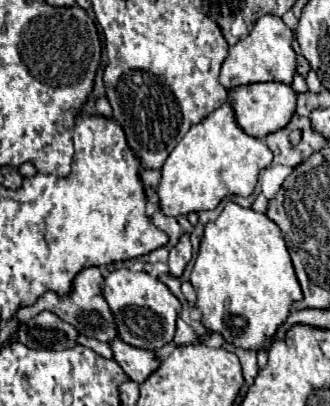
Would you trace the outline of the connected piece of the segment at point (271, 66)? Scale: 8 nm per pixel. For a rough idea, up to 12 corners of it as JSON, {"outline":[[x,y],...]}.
{"outline":[[260,16],[228,50],[226,90],[256,82],[292,84],[294,34]]}

